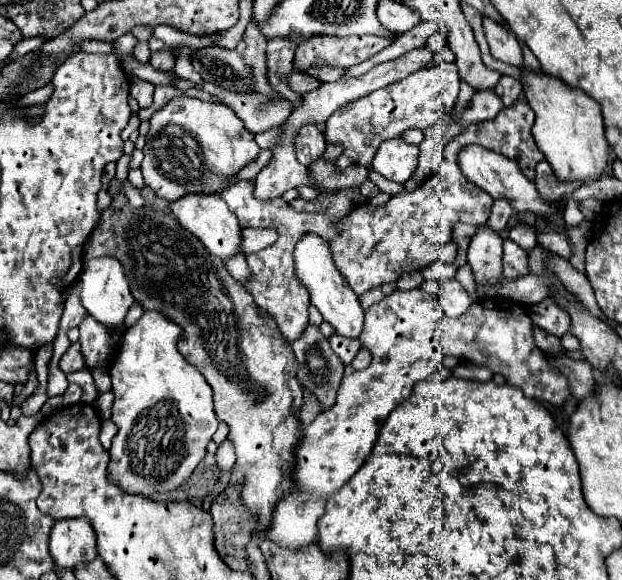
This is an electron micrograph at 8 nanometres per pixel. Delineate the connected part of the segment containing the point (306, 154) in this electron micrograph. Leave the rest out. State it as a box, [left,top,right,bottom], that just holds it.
[295,123,327,167]

